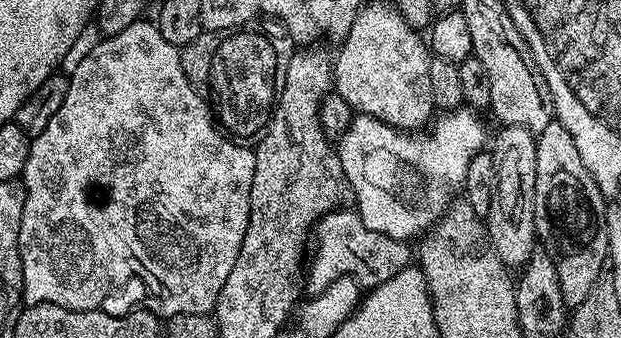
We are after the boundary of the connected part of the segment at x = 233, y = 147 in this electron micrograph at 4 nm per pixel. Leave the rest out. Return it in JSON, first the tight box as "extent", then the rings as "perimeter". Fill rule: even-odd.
{"extent":[17,21,255,315],"perimeter":[[[145,21],[132,22],[123,28],[123,32],[102,37],[97,46],[91,48],[83,60],[79,60],[79,68],[71,72],[67,96],[59,112],[51,116],[43,132],[32,135],[23,175],[25,203],[17,245],[23,272],[21,292],[26,303],[46,302],[59,304],[68,310],[96,310],[116,286],[123,285],[128,278],[138,278],[158,298],[155,305],[158,315],[209,314],[219,300],[219,292],[223,292],[223,284],[227,284],[228,273],[235,266],[243,236],[247,232],[251,180],[255,180],[253,150],[222,133],[208,102],[197,93],[183,72],[181,50],[163,40],[163,32],[159,32],[157,25]]]}

